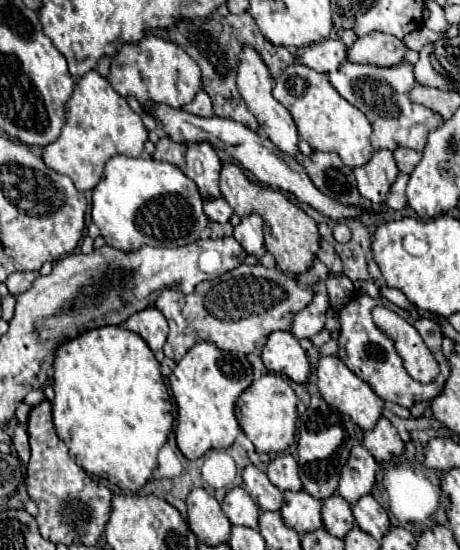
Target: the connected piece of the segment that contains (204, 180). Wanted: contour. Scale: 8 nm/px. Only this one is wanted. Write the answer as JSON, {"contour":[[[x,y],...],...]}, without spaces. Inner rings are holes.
{"contour":[[[207,141],[189,143],[185,175],[197,183],[203,199],[221,195],[219,193],[219,171],[221,171],[221,161],[211,143]]]}

